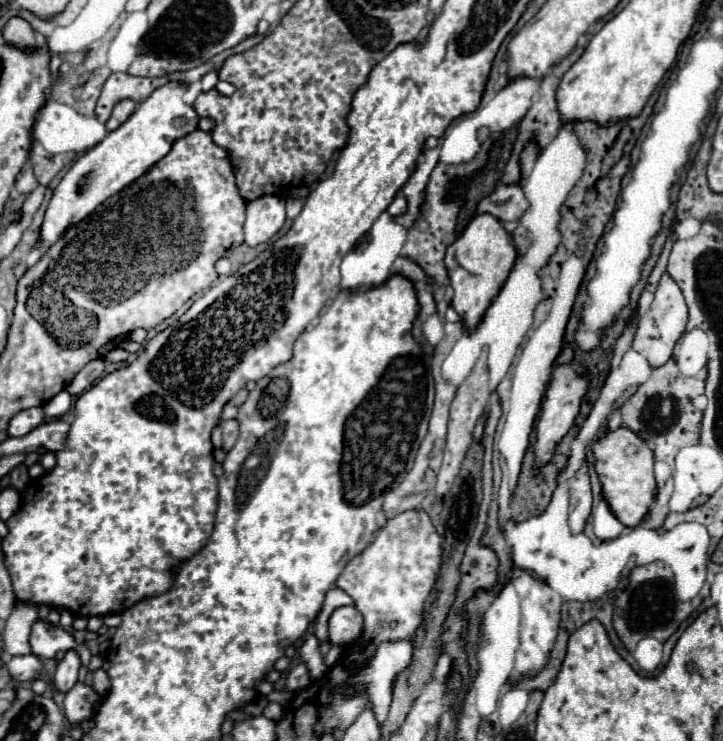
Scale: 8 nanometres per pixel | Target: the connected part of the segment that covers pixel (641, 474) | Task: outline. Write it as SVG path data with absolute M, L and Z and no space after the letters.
M619 428L617 432L609 432L605 438L595 442L593 454L595 454L595 470L599 474L603 494L609 502L611 512L623 526L635 528L649 512L653 492L657 488L653 476L653 462L655 462L653 452L643 444L643 440L635 432L631 432L629 428Z

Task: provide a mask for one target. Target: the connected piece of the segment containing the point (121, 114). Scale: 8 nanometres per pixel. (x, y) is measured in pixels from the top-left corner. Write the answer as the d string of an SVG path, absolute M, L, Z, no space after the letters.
M121 100L121 102L113 108L113 114L111 114L111 118L107 120L105 128L107 128L109 132L113 132L115 128L119 128L119 124L123 124L123 120L127 120L127 116L131 116L133 110L135 110L135 102L131 102L131 100Z

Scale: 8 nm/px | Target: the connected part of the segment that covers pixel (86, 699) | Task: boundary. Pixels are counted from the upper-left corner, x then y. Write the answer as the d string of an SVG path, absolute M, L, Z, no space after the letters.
M77 682L63 700L63 710L65 716L69 718L69 722L83 722L87 718L91 718L99 706L99 694L85 686L83 682Z

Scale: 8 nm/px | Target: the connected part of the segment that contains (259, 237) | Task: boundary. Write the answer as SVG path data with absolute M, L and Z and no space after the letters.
M261 196L247 204L245 212L245 244L257 246L275 236L285 222L283 196Z

